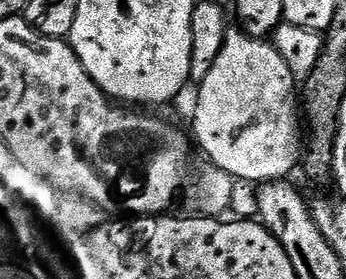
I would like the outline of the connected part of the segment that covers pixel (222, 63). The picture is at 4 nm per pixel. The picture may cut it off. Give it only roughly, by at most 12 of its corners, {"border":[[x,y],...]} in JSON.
{"border":[[229,29],[198,84],[197,147],[234,180],[302,162],[298,82]]}

